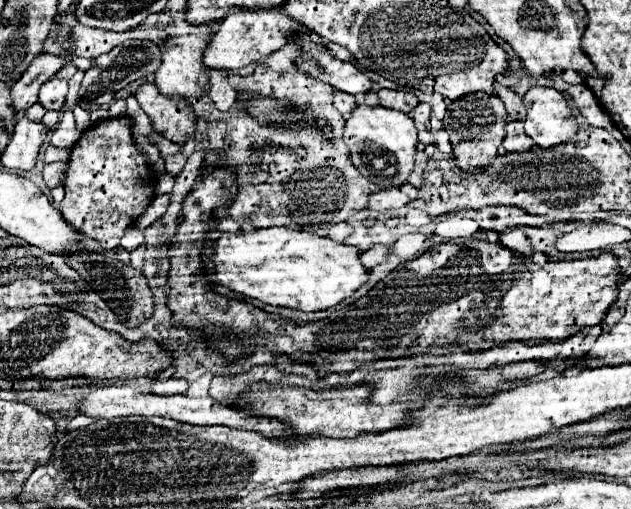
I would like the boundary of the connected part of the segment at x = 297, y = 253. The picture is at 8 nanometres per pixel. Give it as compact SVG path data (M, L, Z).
M271 227L259 229L253 233L223 233L223 237L215 243L215 273L219 283L229 287L235 293L243 293L247 297L259 299L273 307L291 307L299 311L323 311L339 305L343 299L351 297L361 285L369 281L369 271L361 263L361 251L351 245L335 243L329 237L319 237L315 233L303 229L287 229L287 227Z

